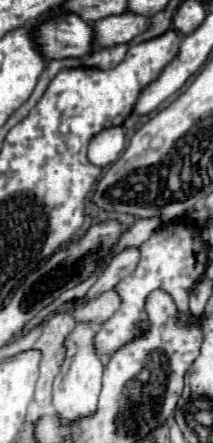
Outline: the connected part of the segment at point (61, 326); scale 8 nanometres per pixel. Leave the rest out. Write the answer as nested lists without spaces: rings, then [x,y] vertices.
[[[65,310],[47,322],[47,326],[43,328],[43,334],[33,346],[33,350],[41,352],[39,380],[35,388],[35,402],[39,406],[51,404],[53,380],[57,372],[61,372],[61,360],[65,360],[65,340],[69,338],[69,332],[73,332],[75,326],[77,322],[71,310]]]

